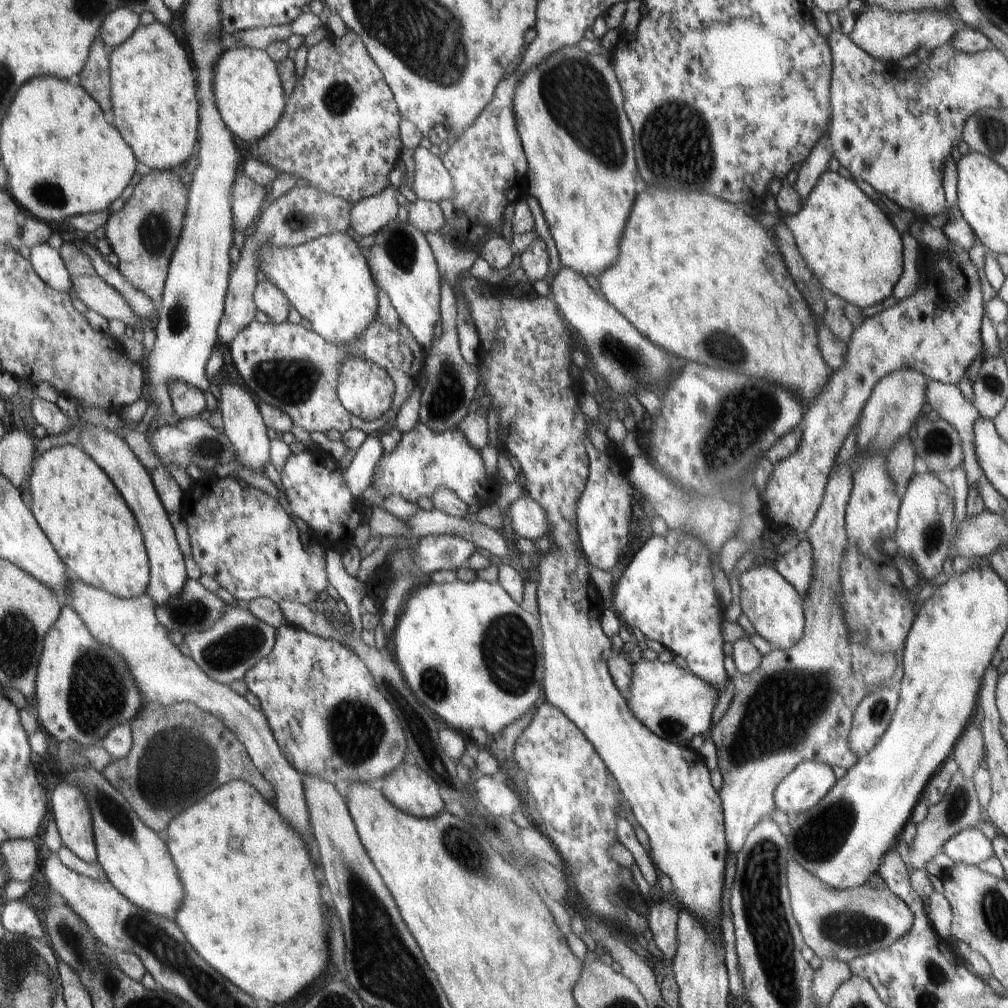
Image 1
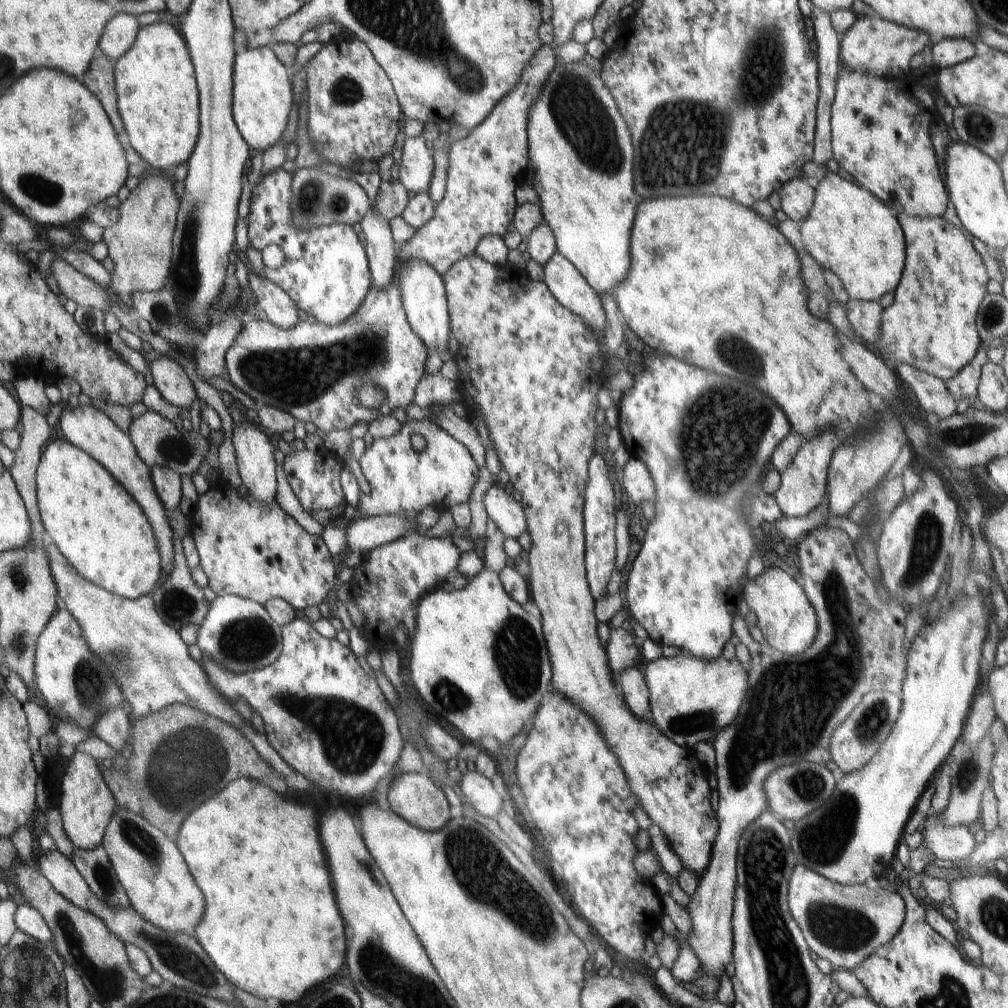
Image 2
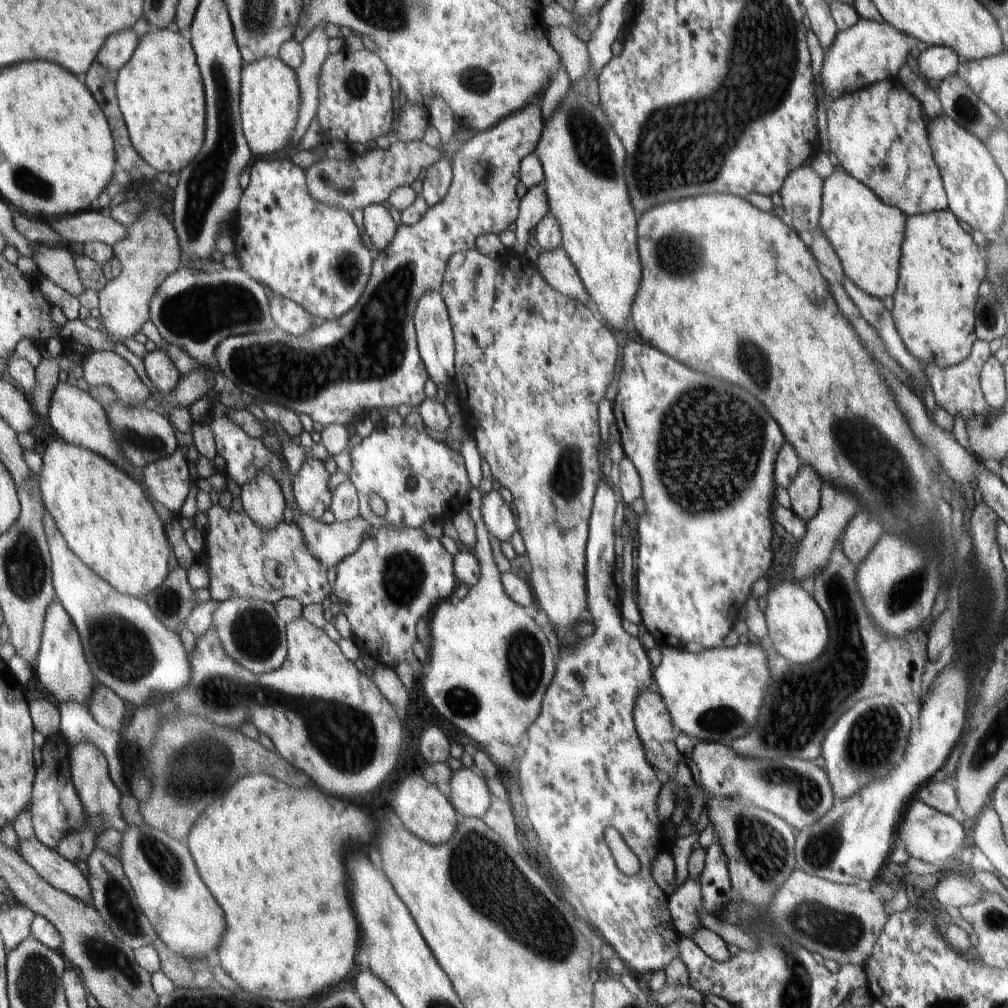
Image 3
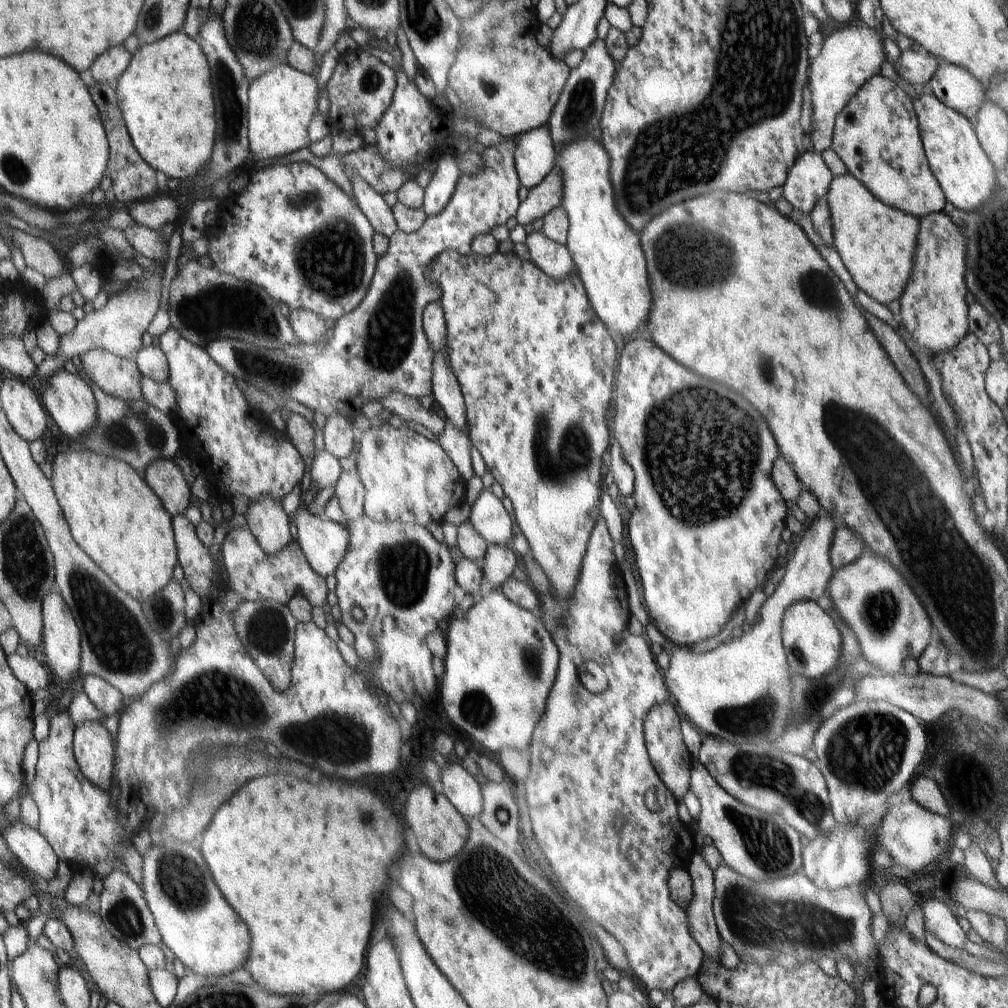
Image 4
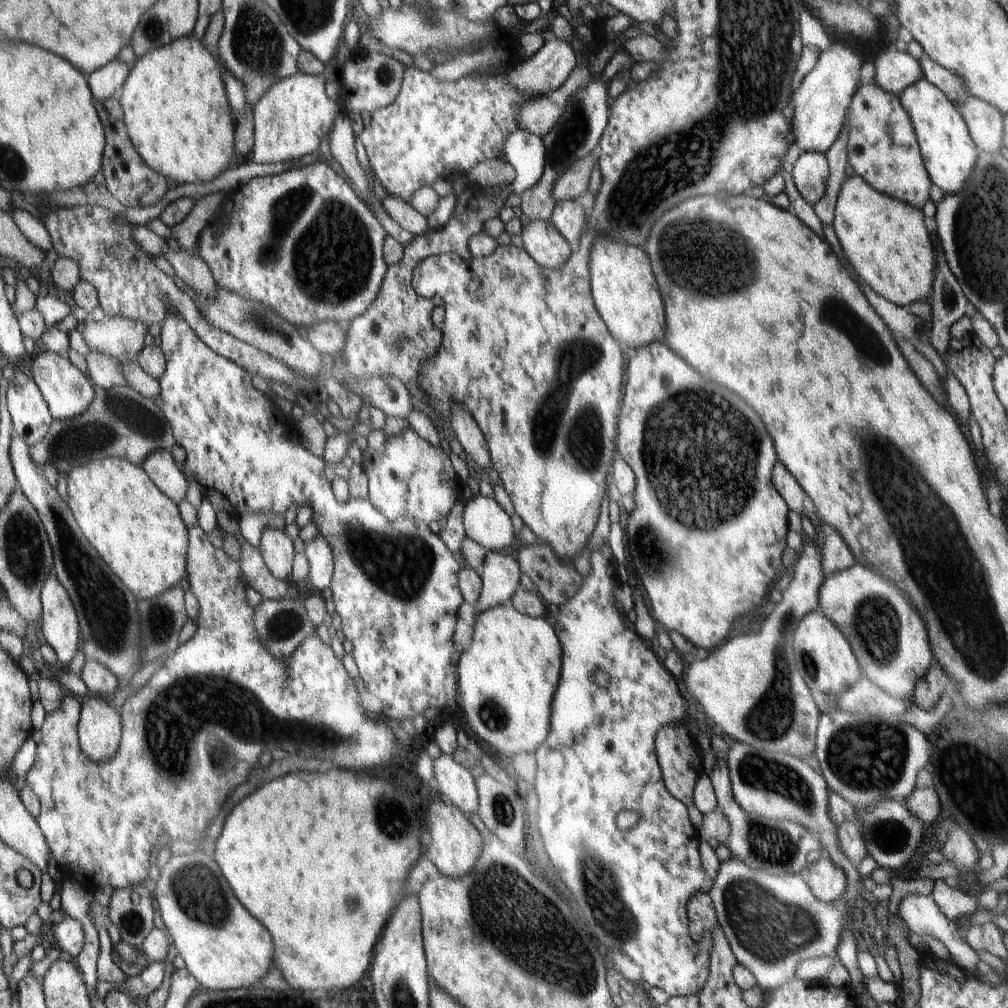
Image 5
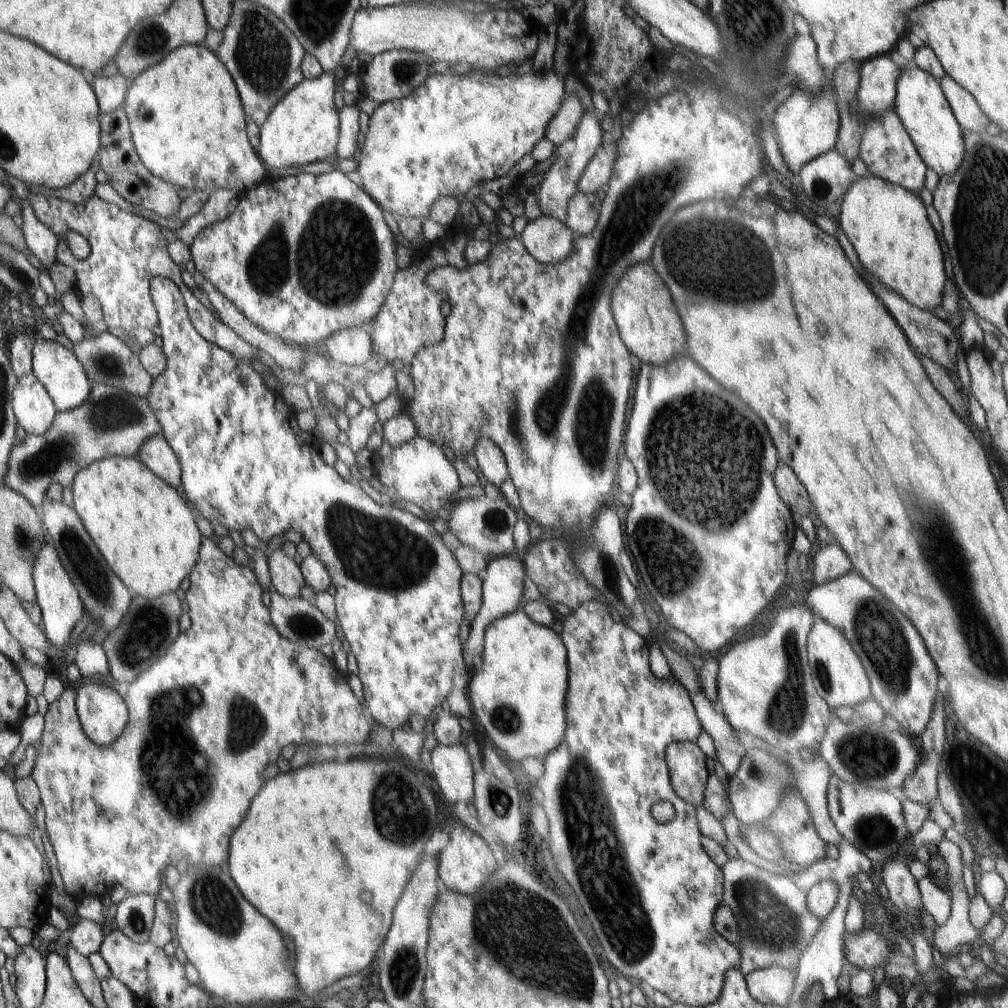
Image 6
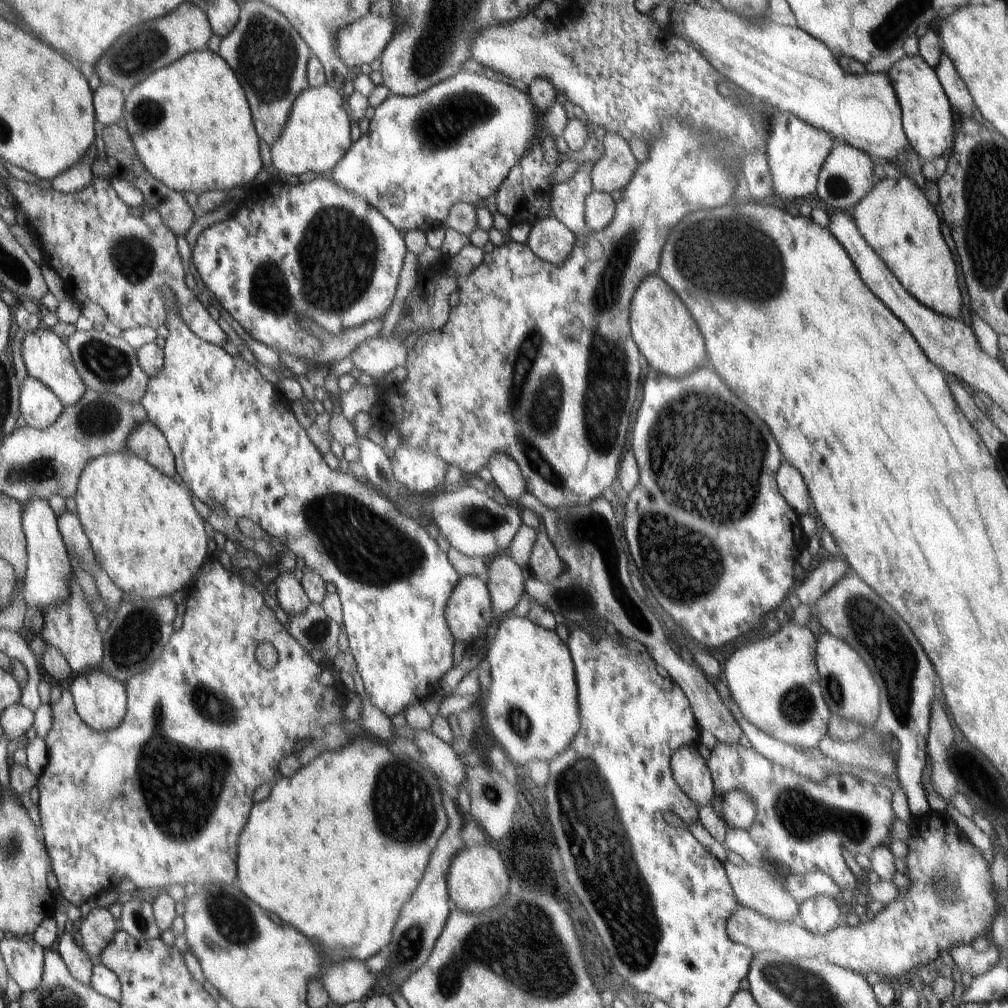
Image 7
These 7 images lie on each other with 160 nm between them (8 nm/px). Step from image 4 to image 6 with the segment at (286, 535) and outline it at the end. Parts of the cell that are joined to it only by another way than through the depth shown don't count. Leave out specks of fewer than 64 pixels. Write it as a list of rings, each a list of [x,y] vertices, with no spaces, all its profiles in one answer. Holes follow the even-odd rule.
[[[276,541],[278,548],[267,560],[270,573],[270,587],[276,589],[282,596],[293,599],[300,597],[300,590],[305,585],[301,567],[293,559],[282,552],[281,543]]]

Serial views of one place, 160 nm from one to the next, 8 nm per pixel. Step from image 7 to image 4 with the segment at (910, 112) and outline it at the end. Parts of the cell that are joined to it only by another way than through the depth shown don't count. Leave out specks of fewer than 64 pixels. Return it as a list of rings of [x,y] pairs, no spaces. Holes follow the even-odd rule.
[[[920,87],[920,88],[918,88],[917,93],[918,94],[917,94],[916,98],[913,98],[912,102],[913,102],[913,105],[914,105],[914,108],[915,108],[915,113],[917,114],[917,119],[918,119],[918,122],[919,122],[920,136],[921,136],[921,139],[922,139],[922,142],[923,142],[925,155],[927,156],[927,161],[929,162],[929,165],[930,165],[932,174],[934,175],[934,178],[936,178],[936,180],[938,181],[938,184],[942,187],[942,190],[943,190],[944,196],[946,197],[946,200],[948,202],[952,202],[952,204],[954,204],[954,206],[956,206],[958,214],[960,214],[960,212],[958,212],[958,210],[962,210],[962,212],[972,212],[972,210],[976,210],[976,208],[980,208],[980,205],[983,205],[984,202],[987,203],[988,200],[990,200],[992,198],[994,188],[996,188],[997,184],[998,184],[998,176],[996,175],[997,172],[996,172],[995,168],[993,167],[993,164],[990,162],[990,159],[988,158],[988,156],[986,156],[986,153],[984,152],[984,149],[980,146],[979,140],[977,139],[976,133],[974,132],[974,129],[973,129],[973,126],[970,124],[970,121],[969,121],[968,118],[966,118],[963,114],[960,114],[959,112],[956,112],[953,108],[950,108],[947,104],[944,104],[941,100],[938,100],[938,98],[936,98],[932,94],[932,92],[924,91],[923,88]]]

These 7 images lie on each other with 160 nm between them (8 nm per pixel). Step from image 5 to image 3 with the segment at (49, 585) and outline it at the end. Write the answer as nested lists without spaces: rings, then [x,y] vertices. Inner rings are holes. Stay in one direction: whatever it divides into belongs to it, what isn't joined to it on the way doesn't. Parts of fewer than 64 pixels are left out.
[[[59,600],[50,603],[46,609],[41,645],[33,671],[35,678],[56,697],[58,702],[79,702],[87,708],[97,682],[86,662],[78,629]]]

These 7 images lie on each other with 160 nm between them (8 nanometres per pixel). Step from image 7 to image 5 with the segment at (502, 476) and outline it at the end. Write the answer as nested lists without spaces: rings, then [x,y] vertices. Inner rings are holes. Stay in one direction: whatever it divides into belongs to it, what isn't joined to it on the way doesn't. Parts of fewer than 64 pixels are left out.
[[[457,409],[452,415],[452,428],[467,456],[485,470],[492,467],[491,456],[484,435],[476,421],[465,409]]]

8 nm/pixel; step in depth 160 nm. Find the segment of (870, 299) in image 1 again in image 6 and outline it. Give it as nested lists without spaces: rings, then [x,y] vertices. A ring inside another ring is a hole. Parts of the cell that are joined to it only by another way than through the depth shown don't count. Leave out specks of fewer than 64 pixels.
[[[872,175],[854,180],[840,205],[839,225],[866,270],[921,311],[942,306],[945,258],[919,194]]]

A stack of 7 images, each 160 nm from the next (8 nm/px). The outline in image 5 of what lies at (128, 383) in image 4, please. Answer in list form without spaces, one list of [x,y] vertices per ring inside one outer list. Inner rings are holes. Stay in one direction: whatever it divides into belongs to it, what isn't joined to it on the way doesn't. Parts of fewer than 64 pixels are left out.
[[[92,350],[86,357],[86,362],[94,385],[105,389],[127,385],[126,379],[122,376],[119,361],[113,356]]]

